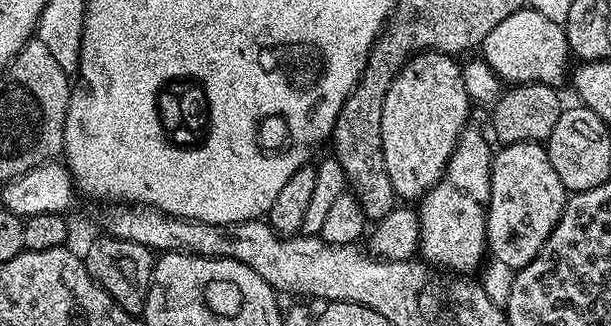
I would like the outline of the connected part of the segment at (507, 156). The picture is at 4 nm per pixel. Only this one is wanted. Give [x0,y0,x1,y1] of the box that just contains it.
[488,142,566,271]

